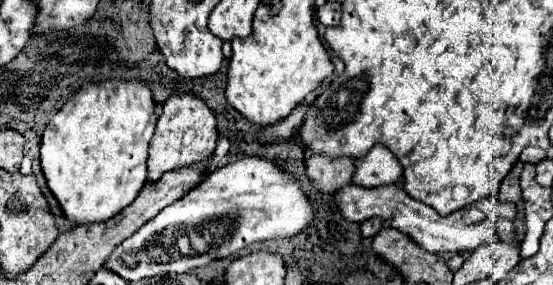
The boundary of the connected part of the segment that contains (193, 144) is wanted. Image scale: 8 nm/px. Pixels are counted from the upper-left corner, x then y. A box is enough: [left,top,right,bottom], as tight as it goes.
[147,95,217,183]

